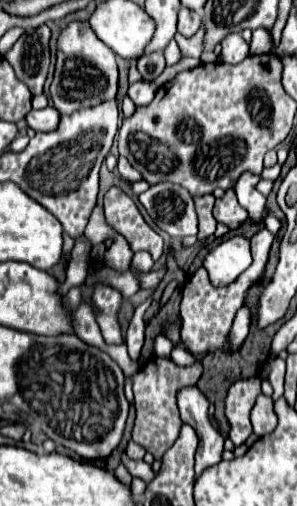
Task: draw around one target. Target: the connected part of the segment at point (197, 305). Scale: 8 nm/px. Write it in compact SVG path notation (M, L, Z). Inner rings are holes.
M265 227L251 237L253 263L231 285L213 287L211 281L209 281L209 275L207 275L207 271L203 267L197 269L185 281L185 287L181 291L181 295L183 295L181 297L181 319L183 319L183 325L181 325L181 341L185 343L187 351L191 351L191 353L207 353L207 351L215 351L215 349L227 349L229 351L229 347L225 343L225 337L227 337L227 333L231 329L231 323L235 319L237 309L245 301L245 291L263 275L263 269L265 269L265 263L267 263L267 257L269 257L271 243L273 243L273 233L269 233Z

